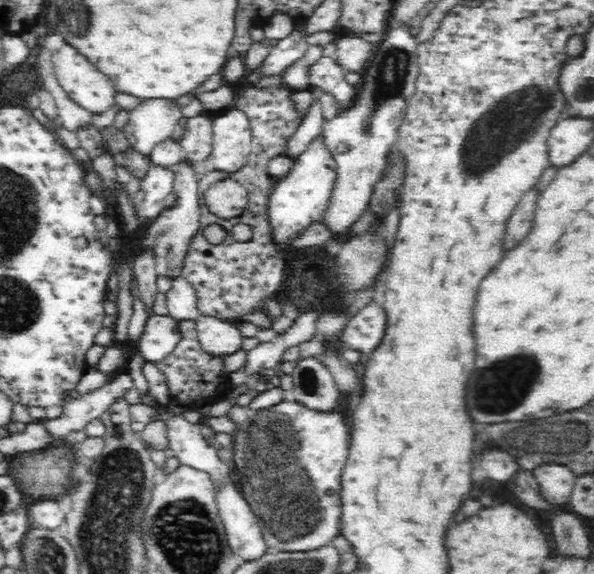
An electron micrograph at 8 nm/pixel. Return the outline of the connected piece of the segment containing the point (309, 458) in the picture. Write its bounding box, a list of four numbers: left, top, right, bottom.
[228,400,350,552]

